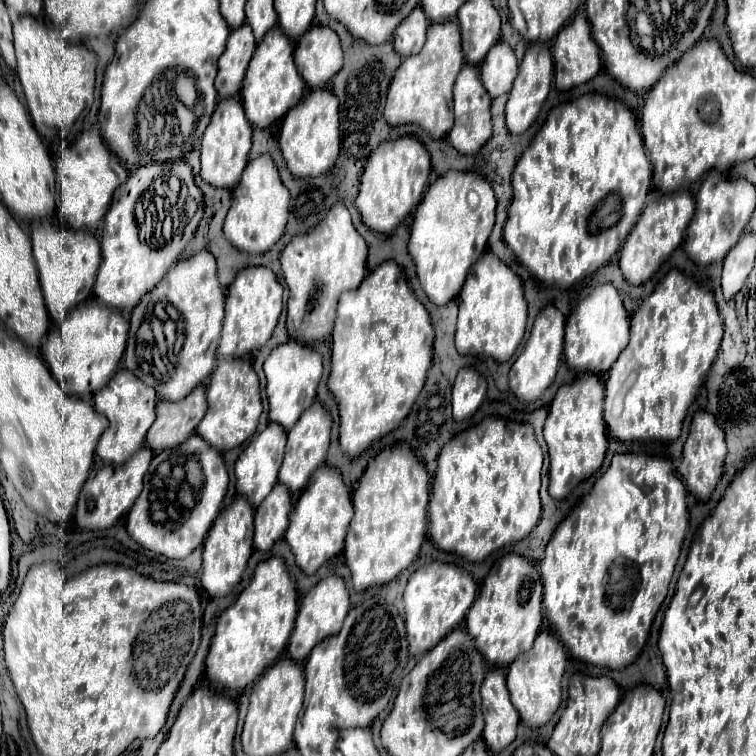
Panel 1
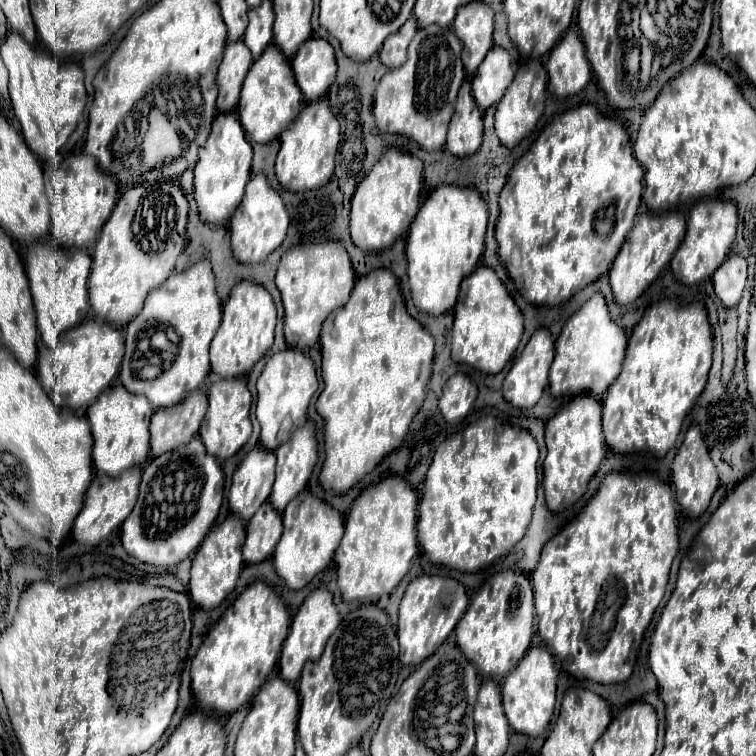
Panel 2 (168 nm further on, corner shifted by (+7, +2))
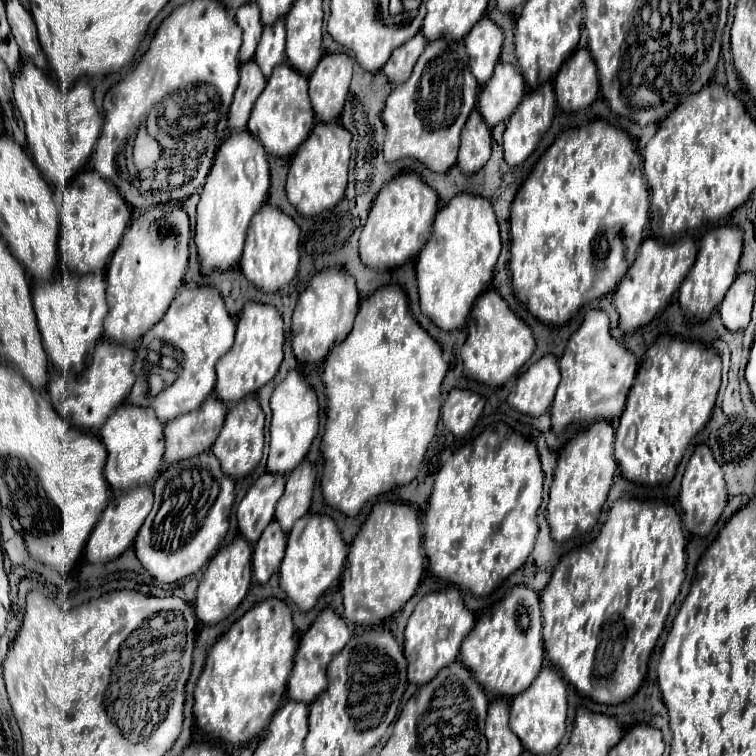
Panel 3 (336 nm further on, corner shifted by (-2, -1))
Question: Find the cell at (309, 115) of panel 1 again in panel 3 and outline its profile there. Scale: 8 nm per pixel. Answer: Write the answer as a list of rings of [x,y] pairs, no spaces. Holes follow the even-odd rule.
[[[318,123],[312,135],[300,145],[300,151],[292,157],[286,197],[302,217],[320,215],[322,211],[336,207],[336,203],[344,197],[350,165],[350,139],[352,135],[348,135],[340,123]]]

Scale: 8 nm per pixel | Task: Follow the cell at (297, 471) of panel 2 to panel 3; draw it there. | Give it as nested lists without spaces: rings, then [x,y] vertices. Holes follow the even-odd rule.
[[[302,461],[296,471],[292,471],[286,479],[286,491],[276,505],[274,519],[280,523],[284,533],[290,533],[292,525],[304,517],[310,509],[312,489],[314,489],[316,471],[308,461]]]

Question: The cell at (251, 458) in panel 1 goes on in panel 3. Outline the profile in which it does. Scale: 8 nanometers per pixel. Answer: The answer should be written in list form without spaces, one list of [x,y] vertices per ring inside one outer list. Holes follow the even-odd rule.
[[[264,473],[238,505],[238,529],[248,543],[256,543],[274,519],[274,507],[284,493],[284,477]]]

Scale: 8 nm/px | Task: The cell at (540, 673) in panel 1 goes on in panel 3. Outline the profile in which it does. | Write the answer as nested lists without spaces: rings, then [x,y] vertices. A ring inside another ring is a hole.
[[[544,667],[524,695],[510,701],[510,729],[520,739],[522,747],[534,755],[548,755],[566,735],[566,685],[556,669]]]

